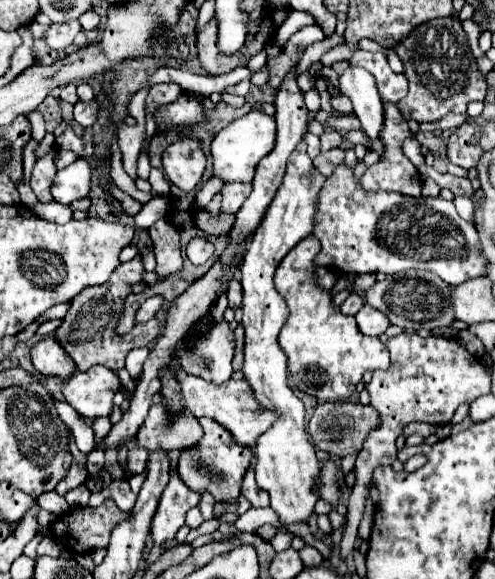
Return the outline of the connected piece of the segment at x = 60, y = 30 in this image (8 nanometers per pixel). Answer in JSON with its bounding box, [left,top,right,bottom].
[30,21,82,49]

